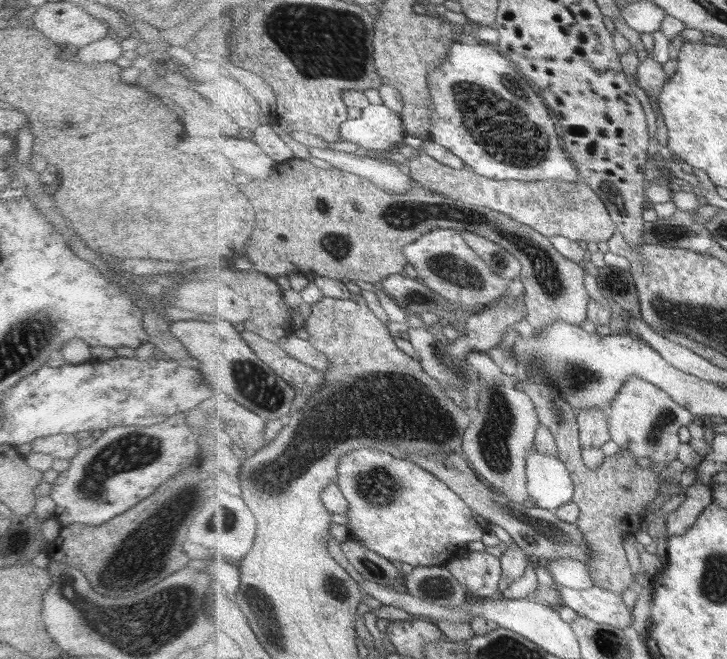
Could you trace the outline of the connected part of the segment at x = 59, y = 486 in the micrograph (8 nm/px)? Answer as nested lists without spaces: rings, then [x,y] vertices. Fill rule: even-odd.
[[[186,412],[175,413],[165,417],[160,423],[149,426],[115,426],[109,427],[95,435],[94,441],[86,447],[80,447],[73,458],[68,459],[68,468],[58,473],[51,483],[49,497],[55,503],[53,519],[62,527],[74,523],[88,526],[98,526],[113,519],[137,504],[139,500],[147,498],[153,490],[171,478],[181,468],[195,464],[197,459],[205,453],[197,446],[197,439],[185,423]]]

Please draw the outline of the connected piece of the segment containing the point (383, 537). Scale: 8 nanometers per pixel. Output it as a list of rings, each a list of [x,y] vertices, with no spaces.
[[[373,447],[353,450],[341,459],[338,486],[349,501],[345,513],[349,539],[361,542],[363,546],[395,562],[406,562],[412,567],[444,566],[456,555],[465,552],[469,542],[483,540],[490,532],[490,523],[478,515],[466,502],[432,472],[427,472],[411,460],[397,458],[391,452]]]

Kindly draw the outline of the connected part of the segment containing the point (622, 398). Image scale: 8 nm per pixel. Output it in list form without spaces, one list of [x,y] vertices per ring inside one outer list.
[[[637,376],[621,388],[609,406],[608,415],[611,440],[619,447],[629,449],[635,457],[666,464],[678,459],[682,443],[679,438],[681,426],[689,426],[696,418],[688,408],[673,400],[668,392]]]

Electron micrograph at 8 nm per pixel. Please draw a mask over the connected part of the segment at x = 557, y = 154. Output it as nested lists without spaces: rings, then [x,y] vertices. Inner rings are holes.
[[[457,43],[448,52],[449,57],[445,59],[445,63],[429,73],[429,86],[435,106],[431,139],[461,157],[468,168],[473,168],[477,174],[490,179],[577,181],[576,164],[567,158],[565,149],[561,148],[557,125],[549,106],[531,82],[522,75],[515,61],[503,56],[496,46],[484,43],[477,46]]]

